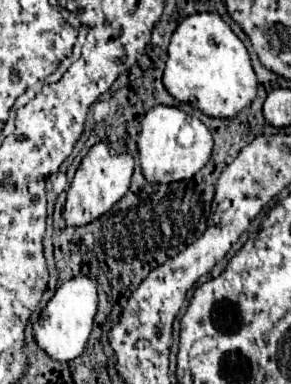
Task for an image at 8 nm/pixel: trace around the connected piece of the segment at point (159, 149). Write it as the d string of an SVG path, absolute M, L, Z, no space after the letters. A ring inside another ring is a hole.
M156 105L142 117L138 133L138 157L146 181L174 183L192 179L206 165L210 153L212 153L212 133L200 119L190 117L178 107Z

